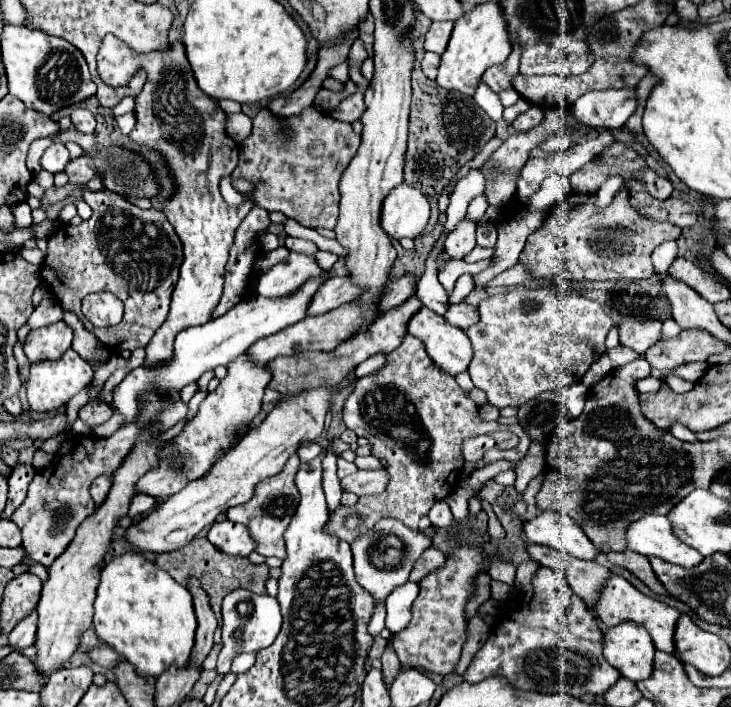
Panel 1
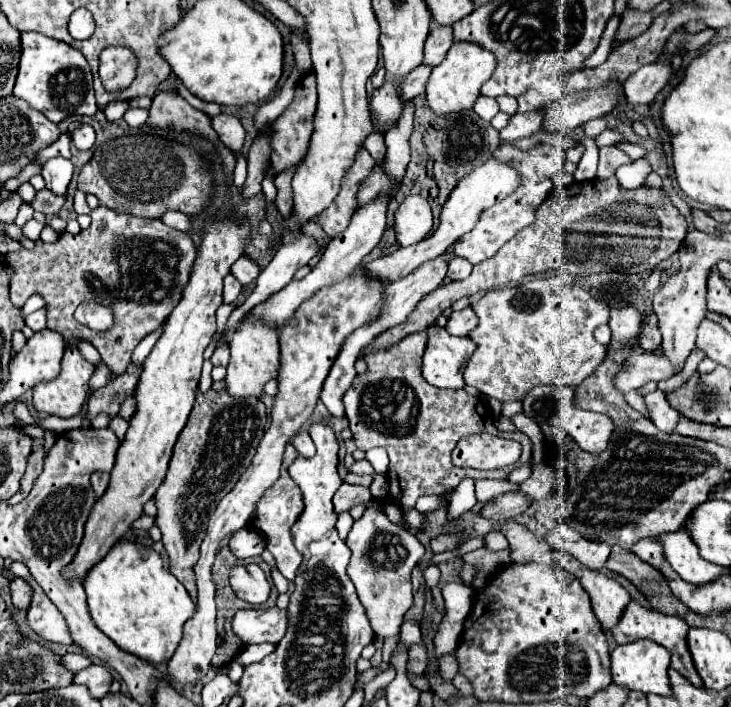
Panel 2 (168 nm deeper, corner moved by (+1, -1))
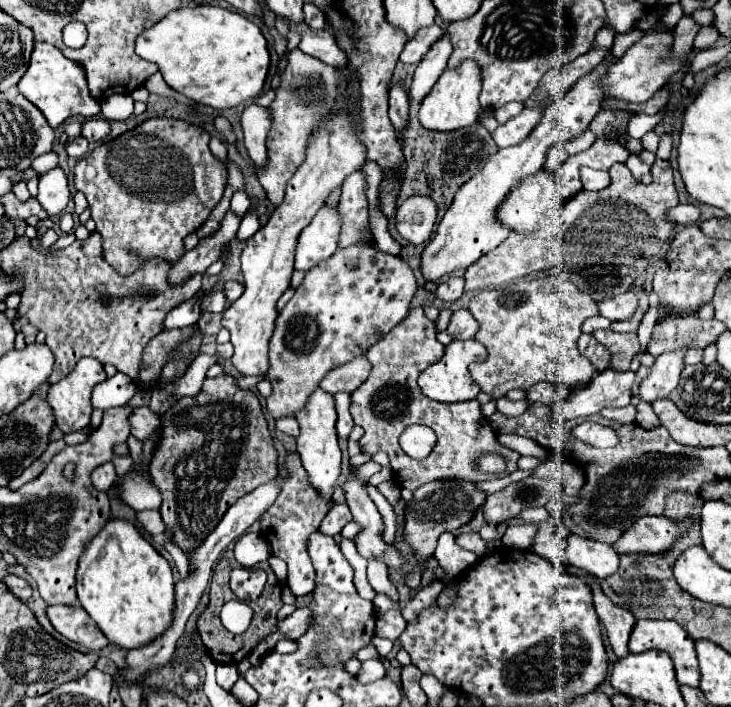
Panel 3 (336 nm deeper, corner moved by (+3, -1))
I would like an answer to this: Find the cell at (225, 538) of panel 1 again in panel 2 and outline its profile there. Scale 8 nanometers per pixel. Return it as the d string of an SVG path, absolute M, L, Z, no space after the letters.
M243 528L235 532L235 536L231 536L229 540L229 548L239 560L259 556L265 550L265 544L267 544L265 536L261 536L261 532L253 528Z

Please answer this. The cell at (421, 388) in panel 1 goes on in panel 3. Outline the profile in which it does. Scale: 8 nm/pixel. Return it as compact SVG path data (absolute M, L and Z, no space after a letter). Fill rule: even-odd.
M415 308L409 312L409 316L397 326L393 328L389 334L385 334L385 338L381 338L377 344L373 344L373 348L367 350L367 360L371 362L371 374L369 378L351 394L351 416L355 420L355 426L361 426L365 430L363 438L359 440L361 444L361 452L373 454L373 452L387 452L389 460L391 460L391 470L393 470L393 478L395 480L403 480L403 488L415 492L419 486L423 486L425 482L433 482L433 480L469 480L469 482L479 482L479 480L489 480L493 478L493 474L483 474L477 472L473 462L477 458L477 454L483 452L497 452L503 454L507 458L507 470L503 474L513 474L517 470L517 460L519 460L519 452L505 448L499 444L497 434L493 432L493 428L489 426L487 418L481 412L481 406L477 400L469 400L469 402L457 402L457 404L441 404L435 400L429 400L419 384L417 384L417 376L433 362L437 362L443 356L443 344L435 338L437 330L435 330L435 322L431 322L425 314L423 308ZM411 424L423 424L433 428L433 432L437 434L437 444L433 448L433 452L425 458L425 460L413 460L411 456L403 454L401 446L399 446L399 436L401 432L411 426Z

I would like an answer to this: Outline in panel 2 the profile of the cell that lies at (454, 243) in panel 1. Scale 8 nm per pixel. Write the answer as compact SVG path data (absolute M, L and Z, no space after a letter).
M455 258L455 262L451 262L451 266L449 266L447 276L451 280L465 280L471 274L471 268L473 266L469 262L463 262L463 258Z

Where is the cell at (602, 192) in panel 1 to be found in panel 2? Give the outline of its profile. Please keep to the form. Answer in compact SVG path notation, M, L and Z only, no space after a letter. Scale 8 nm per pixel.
M641 158L641 160L621 166L615 172L615 176L619 178L619 184L629 190L629 188L641 188L645 184L645 178L649 172L651 172L651 164L645 158Z

